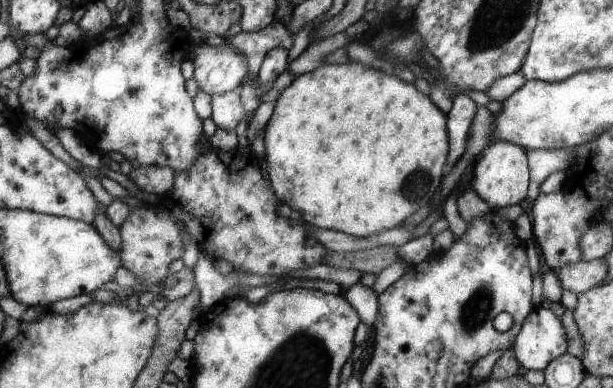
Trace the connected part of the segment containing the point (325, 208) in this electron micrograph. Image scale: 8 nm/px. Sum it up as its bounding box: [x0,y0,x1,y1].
[265,59,449,238]

